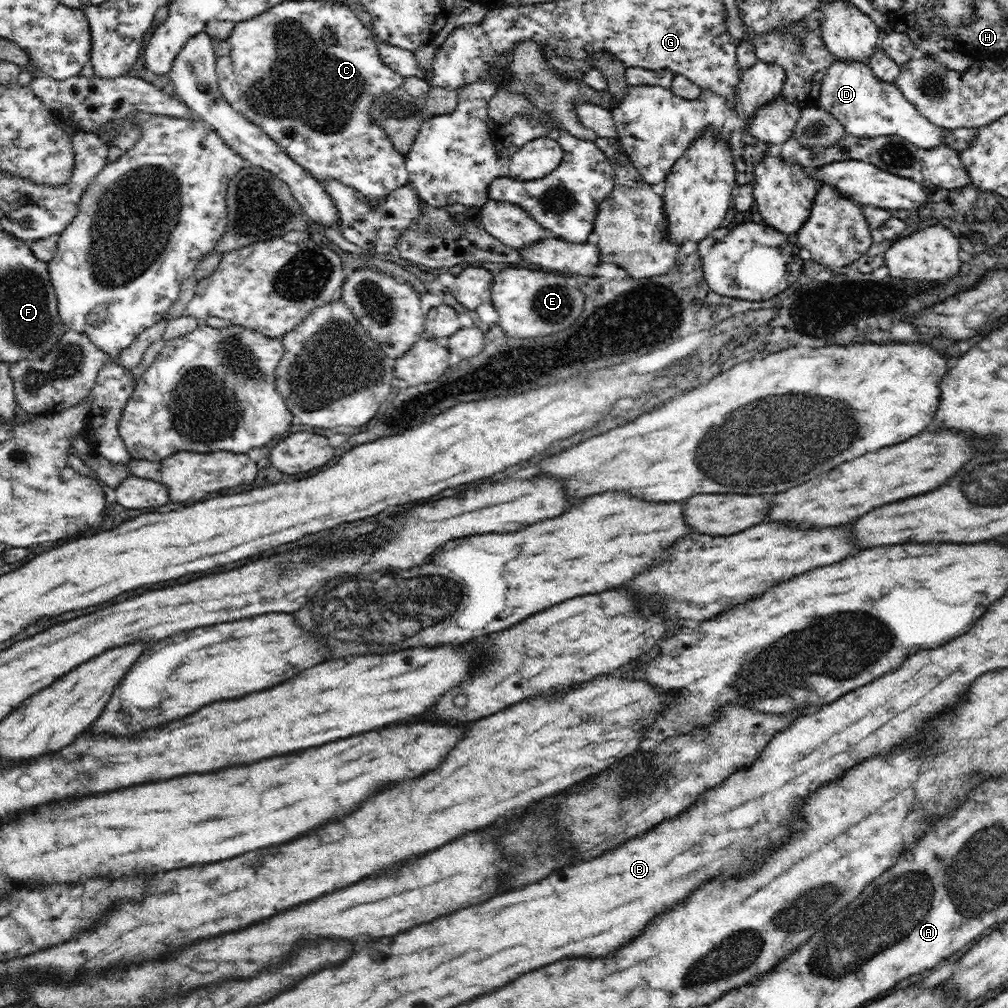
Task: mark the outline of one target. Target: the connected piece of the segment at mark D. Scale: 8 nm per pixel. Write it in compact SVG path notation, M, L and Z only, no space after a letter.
M834 60L823 76L819 96L814 103L837 118L847 135L857 138L875 138L897 135L923 149L946 145L946 129L934 125L902 94L894 83L883 82L866 62Z

